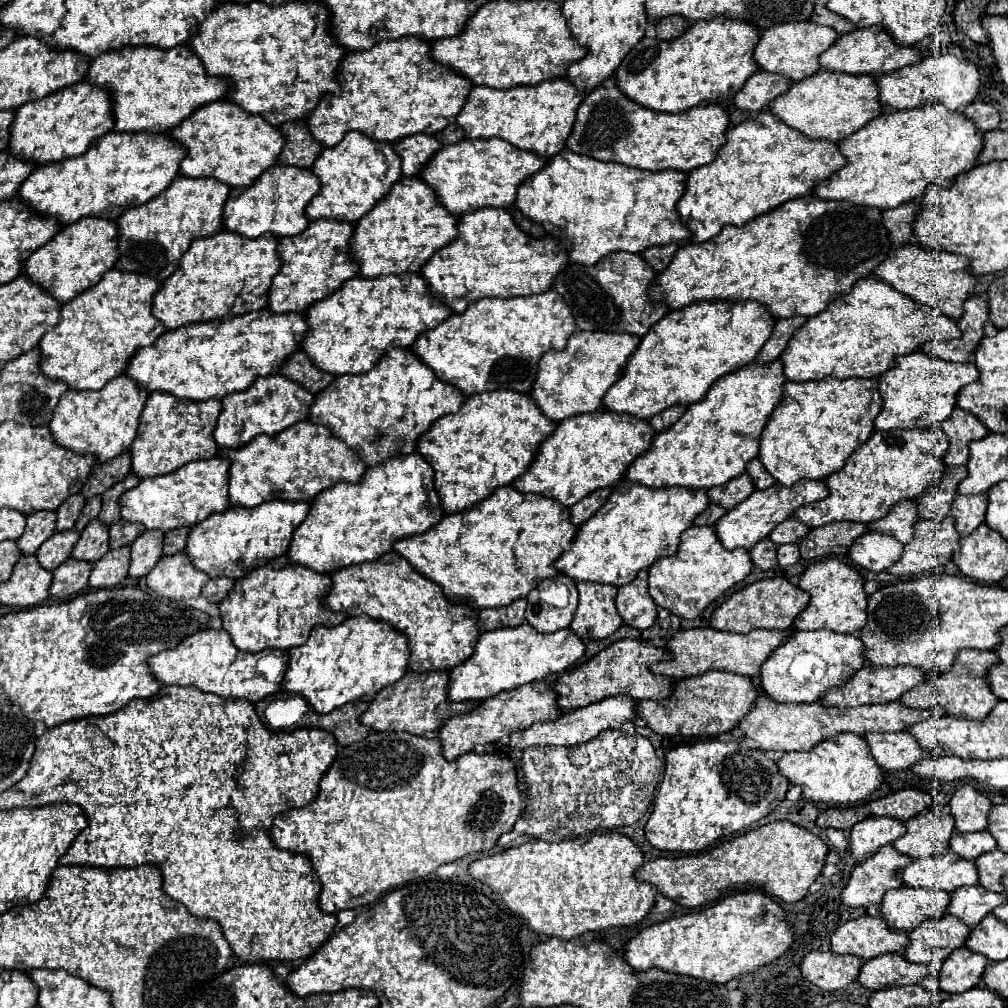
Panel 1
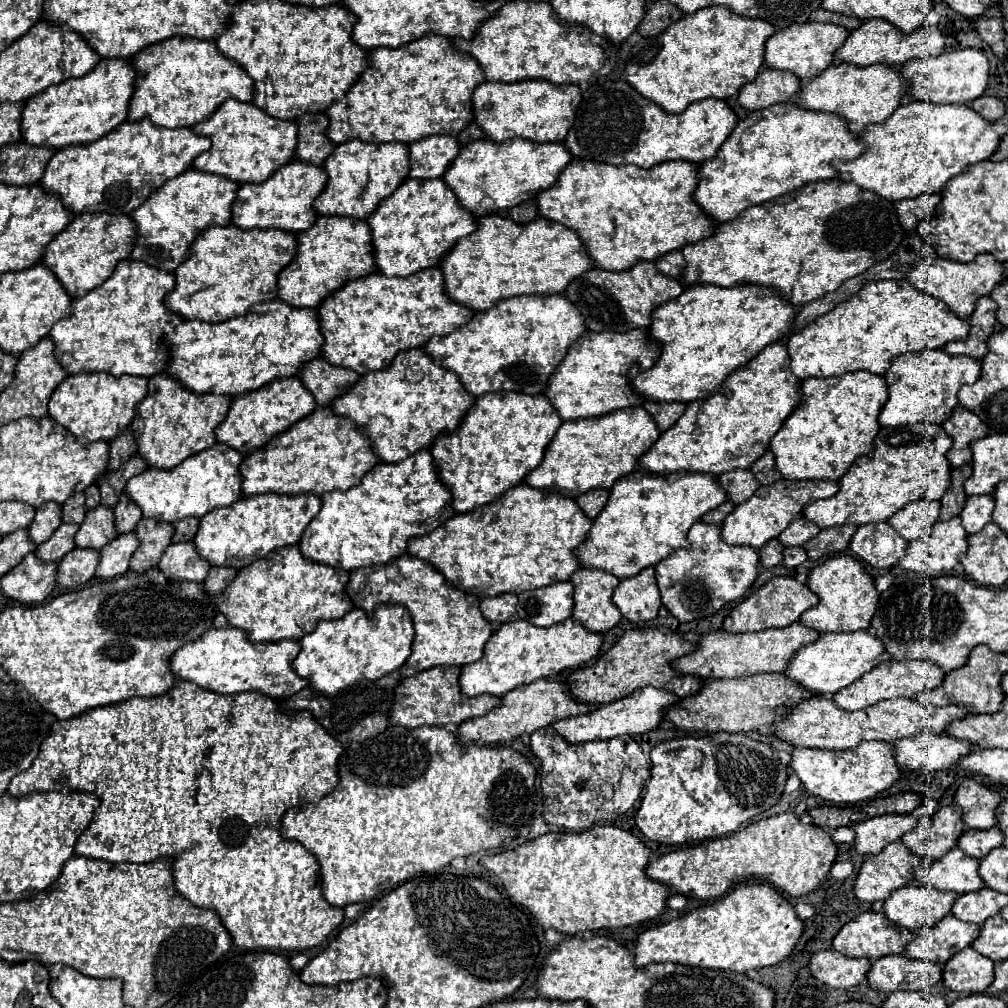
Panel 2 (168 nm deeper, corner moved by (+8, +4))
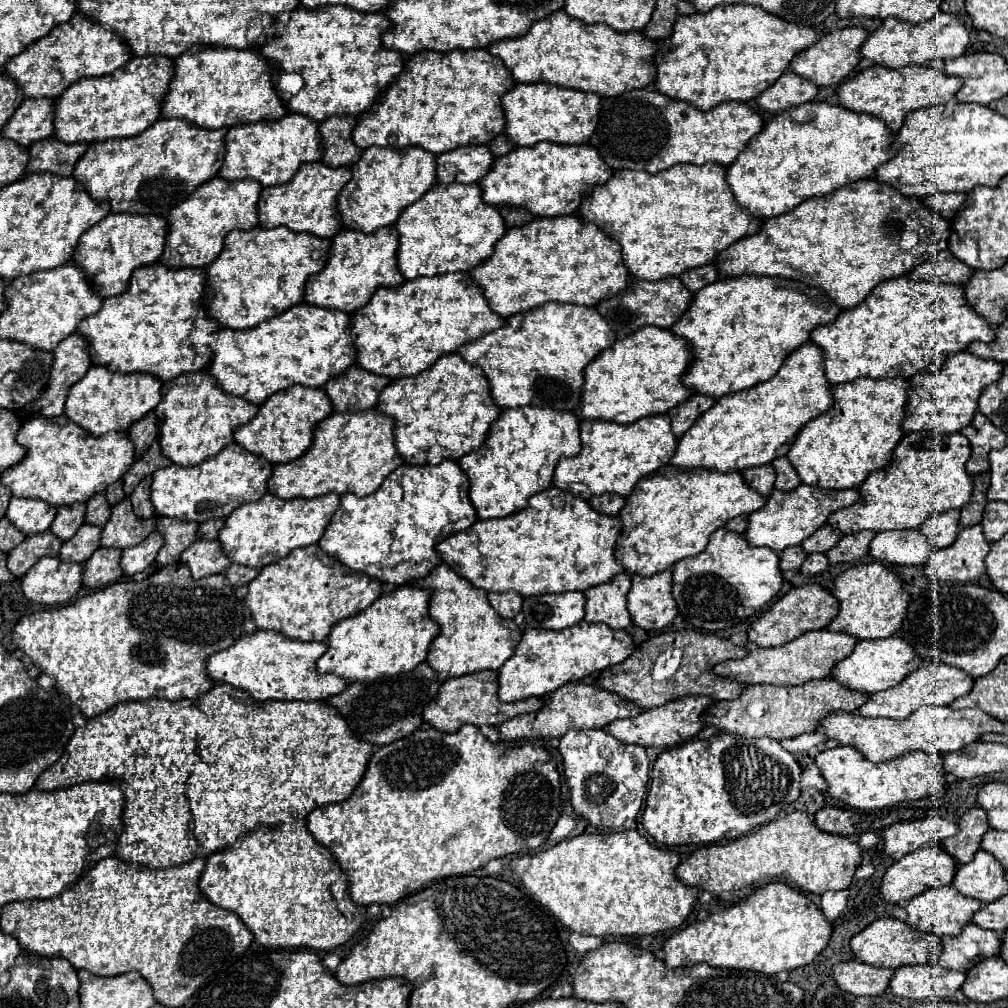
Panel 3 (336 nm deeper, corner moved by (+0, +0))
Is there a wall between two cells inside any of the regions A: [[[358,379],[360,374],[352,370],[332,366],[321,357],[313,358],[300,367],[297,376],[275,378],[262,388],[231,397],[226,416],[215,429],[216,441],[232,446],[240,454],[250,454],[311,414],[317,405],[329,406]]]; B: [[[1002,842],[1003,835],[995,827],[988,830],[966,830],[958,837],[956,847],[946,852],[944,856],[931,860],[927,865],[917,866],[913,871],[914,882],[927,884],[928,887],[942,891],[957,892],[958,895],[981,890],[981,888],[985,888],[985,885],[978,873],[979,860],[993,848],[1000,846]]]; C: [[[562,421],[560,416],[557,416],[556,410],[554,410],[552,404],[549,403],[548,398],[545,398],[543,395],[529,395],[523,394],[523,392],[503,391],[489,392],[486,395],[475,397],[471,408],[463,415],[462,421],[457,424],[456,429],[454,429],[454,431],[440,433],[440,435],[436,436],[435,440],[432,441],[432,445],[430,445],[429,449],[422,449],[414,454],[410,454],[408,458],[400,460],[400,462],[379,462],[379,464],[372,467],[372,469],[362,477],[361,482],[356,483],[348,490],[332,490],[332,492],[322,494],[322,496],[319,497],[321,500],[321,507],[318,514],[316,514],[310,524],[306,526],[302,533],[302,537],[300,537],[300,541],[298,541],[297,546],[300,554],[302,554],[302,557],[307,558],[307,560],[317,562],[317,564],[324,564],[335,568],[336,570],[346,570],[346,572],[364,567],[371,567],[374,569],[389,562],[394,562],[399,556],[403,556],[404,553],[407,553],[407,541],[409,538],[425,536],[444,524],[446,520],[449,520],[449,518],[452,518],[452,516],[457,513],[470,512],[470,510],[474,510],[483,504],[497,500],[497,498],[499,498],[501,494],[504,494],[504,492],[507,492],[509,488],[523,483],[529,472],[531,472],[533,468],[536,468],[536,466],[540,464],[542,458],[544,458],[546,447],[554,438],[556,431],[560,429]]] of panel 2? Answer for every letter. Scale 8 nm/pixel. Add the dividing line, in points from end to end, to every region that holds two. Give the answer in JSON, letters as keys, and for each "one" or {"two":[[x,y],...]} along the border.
{"A":{"two":[[297,374],[297,377],[313,396],[317,404]]},"B":{"two":[[956,847],[959,847],[967,855],[974,857],[978,861]]},"C":{"two":[[429,449],[438,479],[451,495],[451,505],[456,513]]}}

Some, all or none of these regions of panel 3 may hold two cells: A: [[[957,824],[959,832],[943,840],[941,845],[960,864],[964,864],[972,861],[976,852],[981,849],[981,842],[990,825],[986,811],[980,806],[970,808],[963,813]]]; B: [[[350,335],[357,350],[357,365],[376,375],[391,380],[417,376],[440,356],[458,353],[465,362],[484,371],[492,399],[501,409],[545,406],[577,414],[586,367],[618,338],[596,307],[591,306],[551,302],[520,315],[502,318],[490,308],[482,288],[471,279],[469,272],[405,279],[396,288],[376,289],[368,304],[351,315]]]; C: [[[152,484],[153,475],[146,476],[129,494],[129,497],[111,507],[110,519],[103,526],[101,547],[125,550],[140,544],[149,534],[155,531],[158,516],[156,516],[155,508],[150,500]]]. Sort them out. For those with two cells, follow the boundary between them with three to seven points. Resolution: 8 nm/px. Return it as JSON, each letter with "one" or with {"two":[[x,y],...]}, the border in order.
{"A":"one","B":{"two":[[505,318],[505,322],[501,326],[465,343],[458,352]]},"C":{"two":[[129,497],[131,508],[138,516],[143,518],[155,516]]}}

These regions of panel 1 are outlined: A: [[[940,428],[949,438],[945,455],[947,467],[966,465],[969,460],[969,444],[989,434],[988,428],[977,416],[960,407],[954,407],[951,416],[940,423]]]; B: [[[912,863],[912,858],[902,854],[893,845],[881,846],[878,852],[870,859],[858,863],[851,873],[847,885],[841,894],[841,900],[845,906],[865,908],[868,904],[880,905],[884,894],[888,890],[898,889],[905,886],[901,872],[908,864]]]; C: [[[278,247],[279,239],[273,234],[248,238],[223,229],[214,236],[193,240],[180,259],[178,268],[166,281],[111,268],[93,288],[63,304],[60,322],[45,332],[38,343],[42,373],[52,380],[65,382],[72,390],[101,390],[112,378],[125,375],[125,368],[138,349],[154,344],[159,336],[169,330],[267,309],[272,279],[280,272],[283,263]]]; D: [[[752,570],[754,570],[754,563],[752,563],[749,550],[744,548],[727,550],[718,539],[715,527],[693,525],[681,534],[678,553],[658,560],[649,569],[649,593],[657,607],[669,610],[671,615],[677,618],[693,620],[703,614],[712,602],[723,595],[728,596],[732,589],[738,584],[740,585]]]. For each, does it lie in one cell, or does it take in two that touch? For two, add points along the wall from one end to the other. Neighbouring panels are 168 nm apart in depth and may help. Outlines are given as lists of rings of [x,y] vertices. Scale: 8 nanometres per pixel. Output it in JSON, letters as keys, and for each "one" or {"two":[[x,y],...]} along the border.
{"A":"one","B":"one","C":{"two":[[163,281],[153,296],[151,313],[167,330]]},"D":"one"}

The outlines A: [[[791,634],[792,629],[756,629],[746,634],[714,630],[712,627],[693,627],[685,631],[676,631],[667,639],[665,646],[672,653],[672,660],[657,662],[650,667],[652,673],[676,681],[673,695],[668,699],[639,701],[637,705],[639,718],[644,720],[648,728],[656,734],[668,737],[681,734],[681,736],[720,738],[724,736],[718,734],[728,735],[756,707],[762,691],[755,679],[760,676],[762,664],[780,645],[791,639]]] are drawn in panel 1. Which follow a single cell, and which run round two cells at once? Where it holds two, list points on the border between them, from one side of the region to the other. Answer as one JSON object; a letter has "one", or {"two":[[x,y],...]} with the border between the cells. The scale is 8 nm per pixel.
{"A":{"two":[[754,679],[751,676],[731,671],[710,670],[676,681]]}}

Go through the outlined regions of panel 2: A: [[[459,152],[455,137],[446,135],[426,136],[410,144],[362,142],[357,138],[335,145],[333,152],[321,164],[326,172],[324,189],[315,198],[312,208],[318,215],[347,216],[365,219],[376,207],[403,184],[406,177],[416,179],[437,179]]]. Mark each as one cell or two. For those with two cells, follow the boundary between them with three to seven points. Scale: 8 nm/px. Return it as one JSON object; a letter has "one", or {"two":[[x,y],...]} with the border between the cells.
{"A":{"two":[[407,145],[408,161],[408,176]]}}

